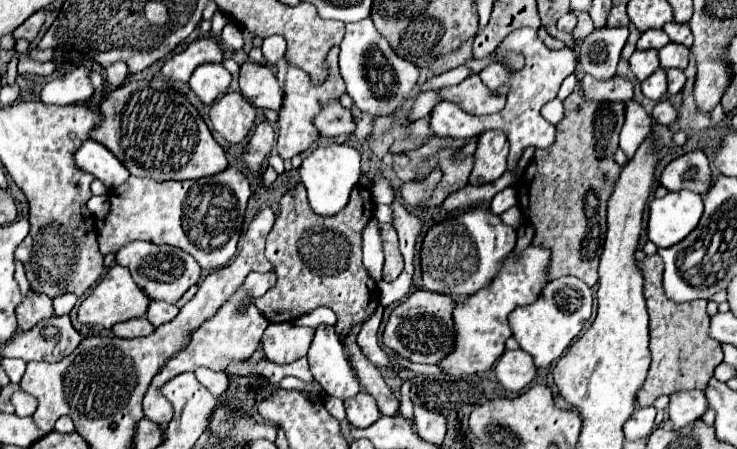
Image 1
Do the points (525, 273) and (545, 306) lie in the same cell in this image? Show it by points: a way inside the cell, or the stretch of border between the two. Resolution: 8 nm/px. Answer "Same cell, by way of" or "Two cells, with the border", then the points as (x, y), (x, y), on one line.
Two cells, with the border (512, 337), (513, 331), (508, 321), (509, 314), (518, 307), (528, 306), (536, 302), (550, 281)

